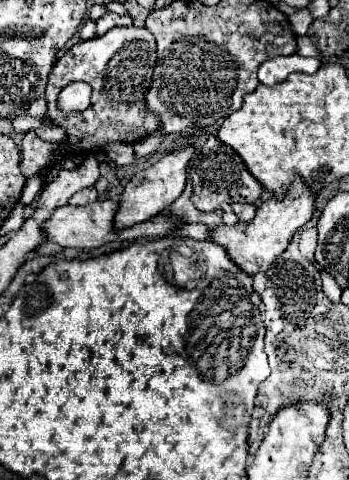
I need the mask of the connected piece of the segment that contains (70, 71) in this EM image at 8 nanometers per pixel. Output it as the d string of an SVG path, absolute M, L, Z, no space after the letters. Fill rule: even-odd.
M127 26L127 28L113 28L103 36L95 36L89 40L77 42L71 50L67 50L53 66L49 74L49 84L45 90L47 98L47 118L61 126L67 136L63 142L45 142L33 130L25 132L21 142L21 172L29 180L33 176L43 178L43 172L51 168L57 156L71 156L71 158L87 158L89 154L105 152L107 146L121 142L121 144L137 144L145 140L149 134L159 130L161 118L153 112L145 110L145 94L149 92L155 68L155 42L153 34L143 26ZM75 80L83 80L91 84L91 106L81 112L77 118L63 118L57 110L57 94Z

